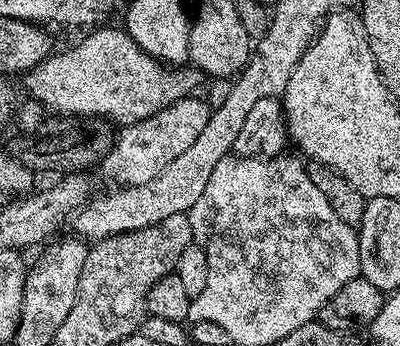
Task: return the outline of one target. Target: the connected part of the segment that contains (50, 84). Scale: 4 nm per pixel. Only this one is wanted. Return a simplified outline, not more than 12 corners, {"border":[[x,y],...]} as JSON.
{"border":[[123,27],[27,73],[49,113],[127,126],[197,91]]}

